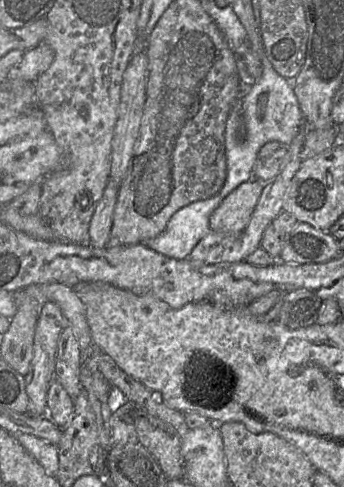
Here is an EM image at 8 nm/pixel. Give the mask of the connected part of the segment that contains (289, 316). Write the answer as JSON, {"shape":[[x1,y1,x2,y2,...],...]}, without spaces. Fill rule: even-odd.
{"shape":[[299,288,284,293,262,319,289,329,299,329,314,324,323,300,314,292]]}

